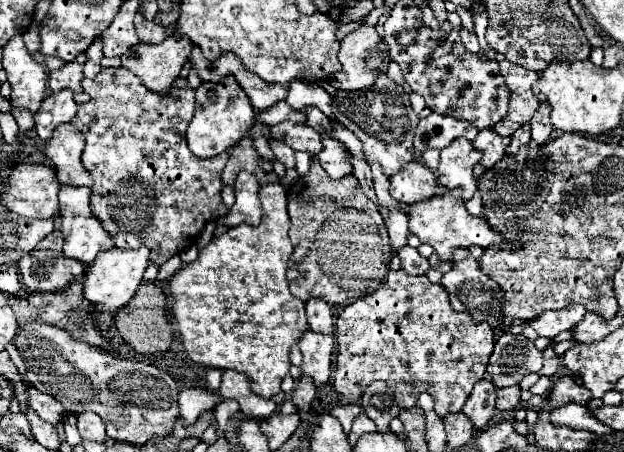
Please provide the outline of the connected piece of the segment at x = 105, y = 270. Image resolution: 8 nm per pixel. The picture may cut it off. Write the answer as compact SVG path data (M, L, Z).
M117 246L109 248L109 250L103 250L87 266L85 282L83 282L83 286L85 286L85 298L89 302L97 304L101 310L117 310L117 308L123 308L133 298L133 294L137 292L139 284L143 282L145 268L151 262L149 256L151 256L151 250L145 248L145 246L141 246L137 250L121 250Z

